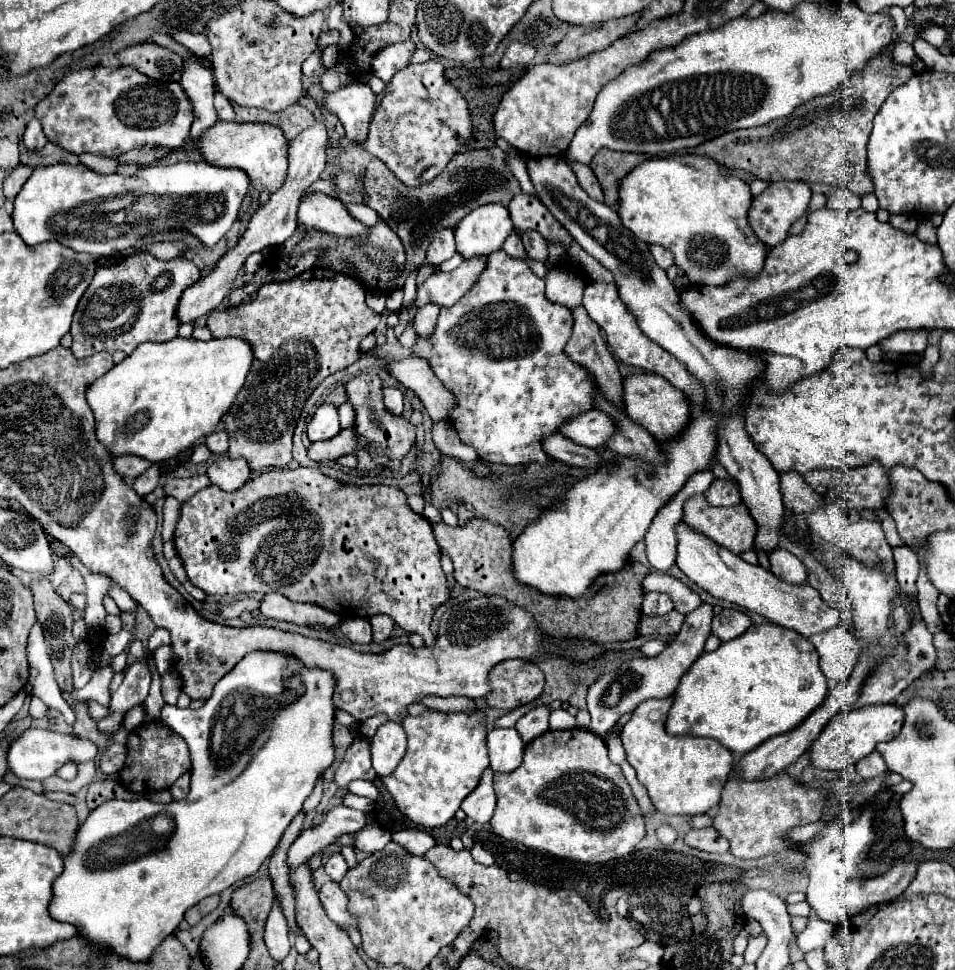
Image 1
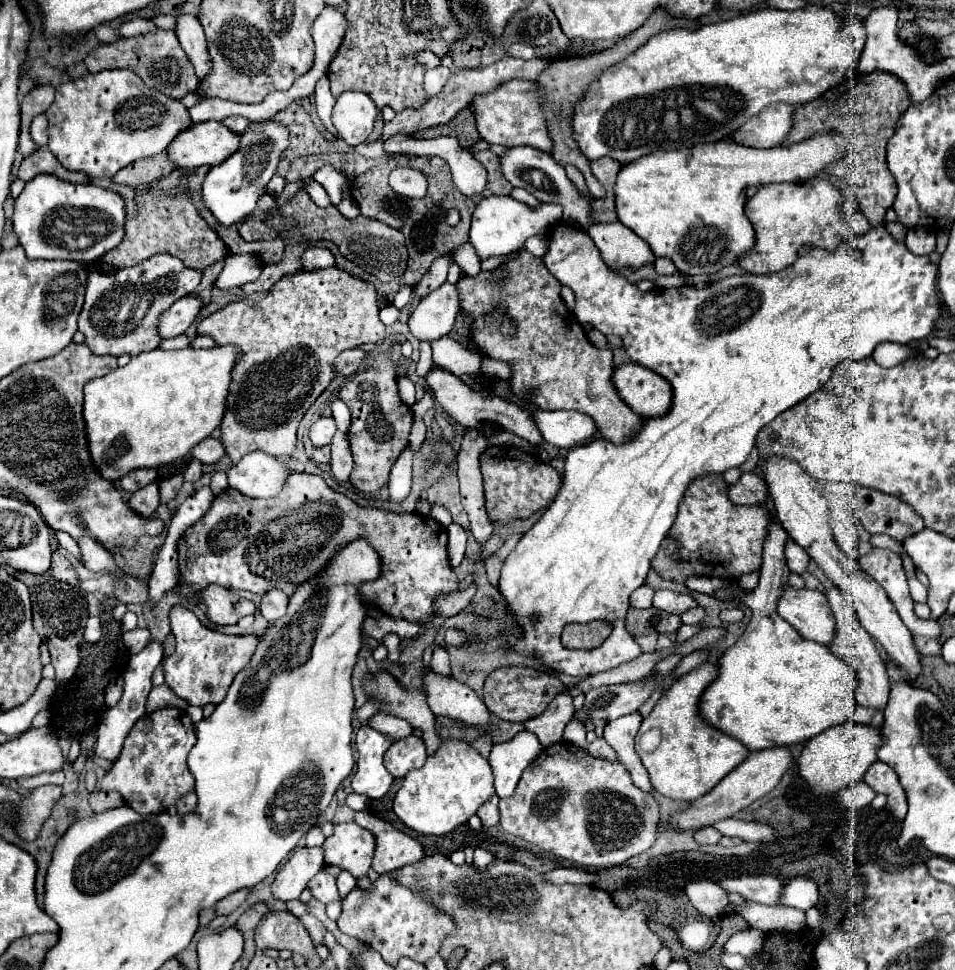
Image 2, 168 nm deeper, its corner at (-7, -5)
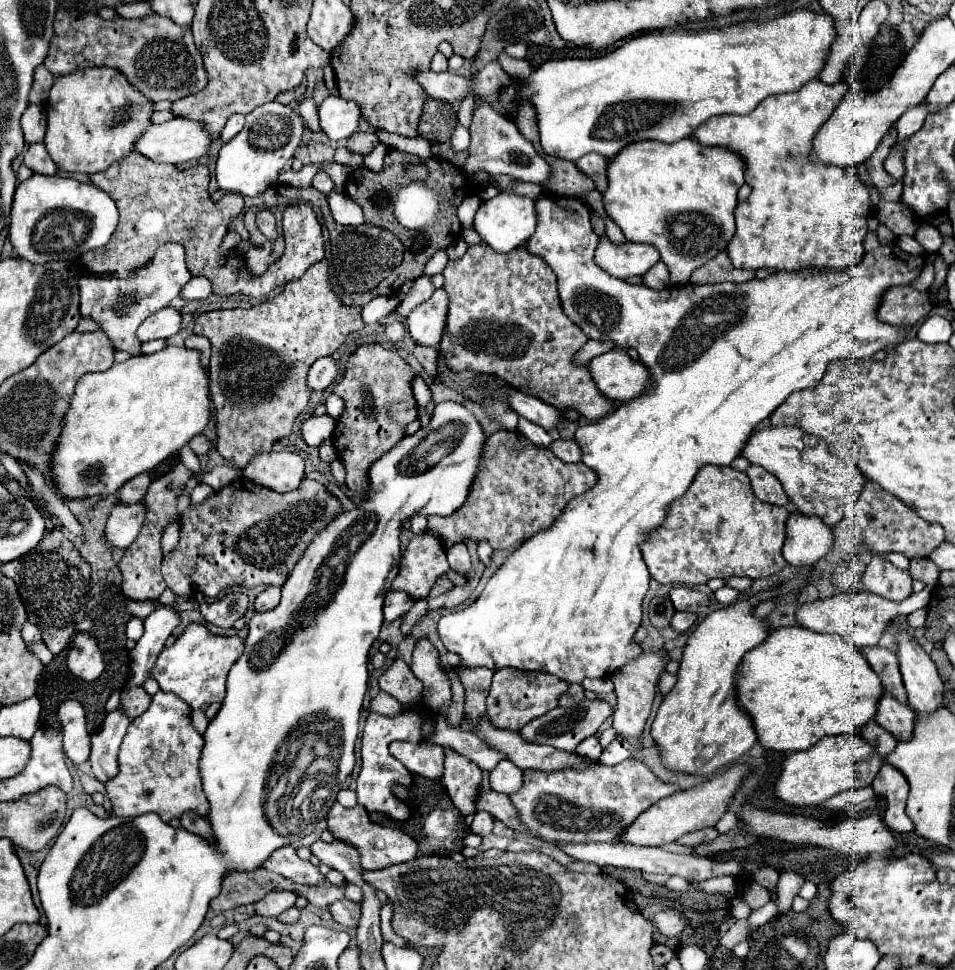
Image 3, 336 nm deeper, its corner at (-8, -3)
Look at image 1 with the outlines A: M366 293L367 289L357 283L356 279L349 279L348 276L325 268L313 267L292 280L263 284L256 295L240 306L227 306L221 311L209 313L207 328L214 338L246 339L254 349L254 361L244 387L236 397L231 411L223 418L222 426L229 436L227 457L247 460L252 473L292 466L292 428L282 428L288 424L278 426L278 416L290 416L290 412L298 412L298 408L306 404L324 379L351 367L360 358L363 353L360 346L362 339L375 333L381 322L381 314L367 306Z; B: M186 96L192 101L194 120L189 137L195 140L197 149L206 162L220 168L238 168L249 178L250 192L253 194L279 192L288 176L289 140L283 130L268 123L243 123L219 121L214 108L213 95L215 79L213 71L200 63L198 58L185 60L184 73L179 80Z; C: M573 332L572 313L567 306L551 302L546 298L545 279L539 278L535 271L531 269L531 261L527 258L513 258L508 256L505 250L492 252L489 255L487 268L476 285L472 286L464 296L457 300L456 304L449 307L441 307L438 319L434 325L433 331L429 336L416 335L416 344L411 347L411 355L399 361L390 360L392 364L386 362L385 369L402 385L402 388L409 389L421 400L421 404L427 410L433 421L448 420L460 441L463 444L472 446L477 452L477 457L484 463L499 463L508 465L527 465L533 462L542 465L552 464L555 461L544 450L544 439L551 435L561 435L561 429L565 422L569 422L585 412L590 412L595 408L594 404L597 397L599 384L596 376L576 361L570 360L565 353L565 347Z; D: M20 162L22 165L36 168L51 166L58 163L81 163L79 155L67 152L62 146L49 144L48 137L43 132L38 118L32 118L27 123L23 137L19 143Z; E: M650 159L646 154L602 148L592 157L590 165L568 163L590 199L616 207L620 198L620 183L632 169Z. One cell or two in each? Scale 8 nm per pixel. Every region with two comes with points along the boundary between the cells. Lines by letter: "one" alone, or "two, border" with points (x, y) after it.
A: one
B: two, border (219, 121), (216, 121), (201, 136), (194, 139)
C: two, border (411, 355), (422, 358), (454, 397), (447, 419)
D: two, border (22, 140), (24, 148), (29, 153), (37, 151), (48, 144)
E: two, border (590, 165), (589, 167), (601, 187), (605, 202)

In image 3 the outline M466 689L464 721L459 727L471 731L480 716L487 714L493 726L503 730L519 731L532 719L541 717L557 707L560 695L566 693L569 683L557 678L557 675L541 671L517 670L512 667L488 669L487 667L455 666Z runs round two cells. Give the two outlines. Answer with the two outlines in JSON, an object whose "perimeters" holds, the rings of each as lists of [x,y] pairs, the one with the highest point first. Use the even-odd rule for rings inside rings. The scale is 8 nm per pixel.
{"perimeters":[[[[455,666],[454,669],[466,689],[464,721],[459,727],[471,731],[470,727],[476,724],[480,716],[486,714],[487,697],[494,670],[465,666]]],[[[512,667],[495,669],[487,697],[486,714],[489,722],[503,730],[521,732],[532,719],[557,707],[560,695],[566,693],[568,686],[569,683],[557,678],[557,675],[546,672],[517,670]]]]}

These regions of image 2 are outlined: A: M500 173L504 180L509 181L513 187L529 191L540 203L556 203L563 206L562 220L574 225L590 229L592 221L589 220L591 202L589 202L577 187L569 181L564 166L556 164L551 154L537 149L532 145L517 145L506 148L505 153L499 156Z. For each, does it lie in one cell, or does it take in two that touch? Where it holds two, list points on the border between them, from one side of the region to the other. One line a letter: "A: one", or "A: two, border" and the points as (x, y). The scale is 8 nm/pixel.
A: one

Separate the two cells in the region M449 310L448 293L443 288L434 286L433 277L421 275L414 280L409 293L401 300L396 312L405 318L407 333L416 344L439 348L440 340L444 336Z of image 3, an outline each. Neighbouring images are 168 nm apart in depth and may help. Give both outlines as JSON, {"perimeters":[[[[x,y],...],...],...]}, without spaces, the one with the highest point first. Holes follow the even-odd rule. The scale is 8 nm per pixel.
{"perimeters":[[[[421,275],[418,279],[414,280],[409,293],[401,300],[395,311],[402,318],[406,318],[417,305],[430,299],[434,291],[436,291],[436,286],[434,286],[433,277]]],[[[436,288],[430,299],[417,305],[406,316],[404,324],[407,333],[416,344],[439,348],[444,336],[449,310],[448,293],[443,288]]]]}

